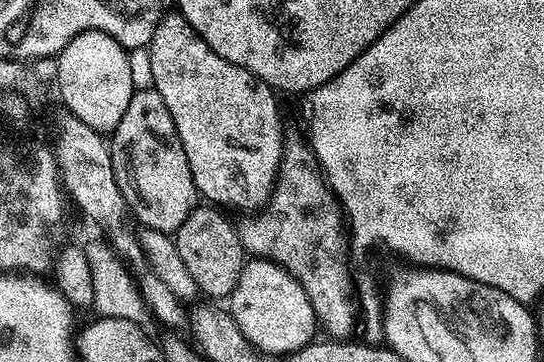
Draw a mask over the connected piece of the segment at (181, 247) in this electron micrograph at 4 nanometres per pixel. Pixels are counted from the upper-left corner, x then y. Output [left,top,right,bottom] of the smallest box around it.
[173,205,245,299]

